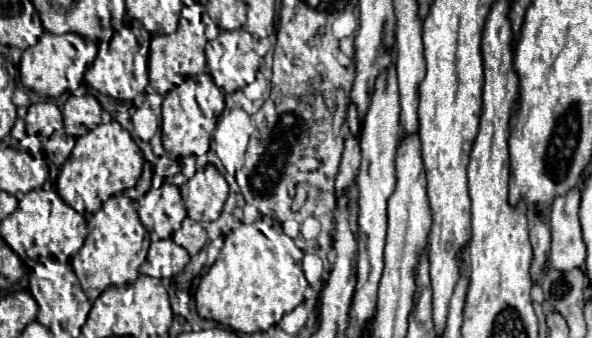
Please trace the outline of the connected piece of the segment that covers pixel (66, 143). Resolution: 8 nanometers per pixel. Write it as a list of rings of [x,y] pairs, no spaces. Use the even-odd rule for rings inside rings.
[[[60,129],[53,133],[53,137],[49,137],[49,141],[46,141],[44,154],[49,161],[61,167],[69,159],[73,145],[75,145],[75,139],[67,135],[64,129]]]

